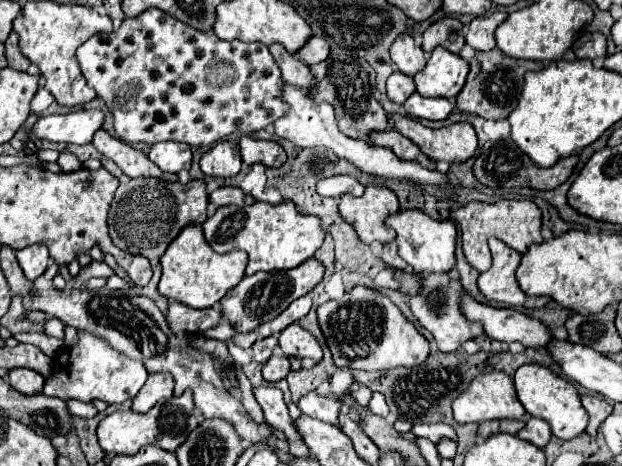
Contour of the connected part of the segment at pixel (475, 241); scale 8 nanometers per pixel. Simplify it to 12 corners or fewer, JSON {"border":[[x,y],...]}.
{"border":[[471,201],[451,217],[467,261],[491,267],[487,239],[525,253],[541,243],[533,201]]}

